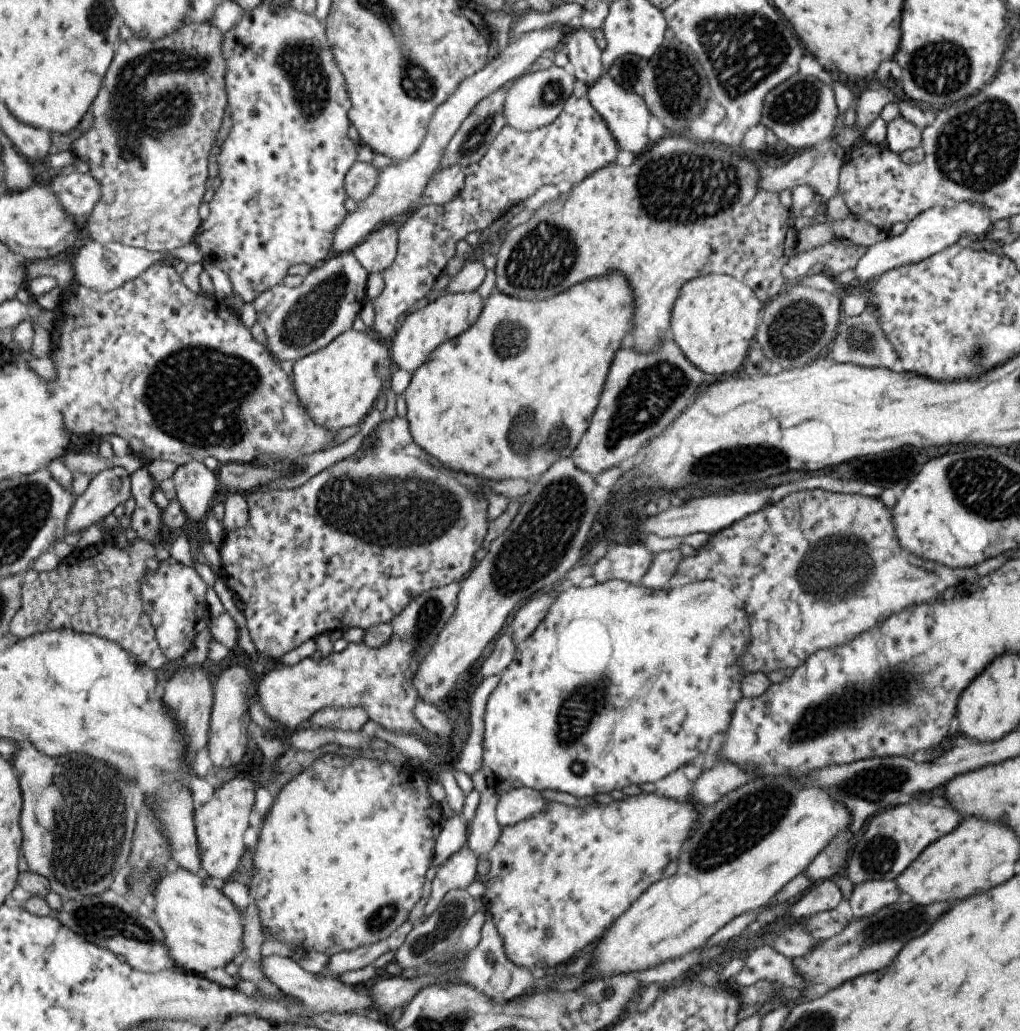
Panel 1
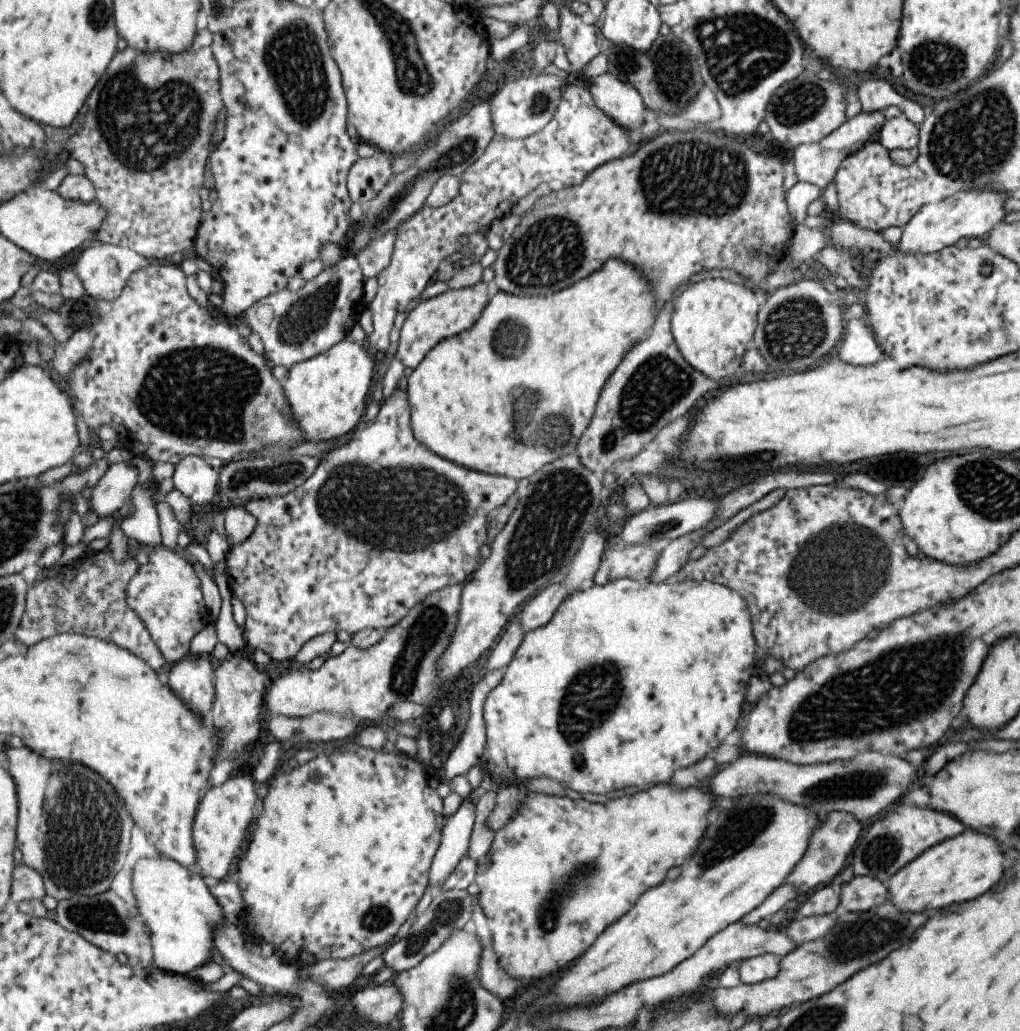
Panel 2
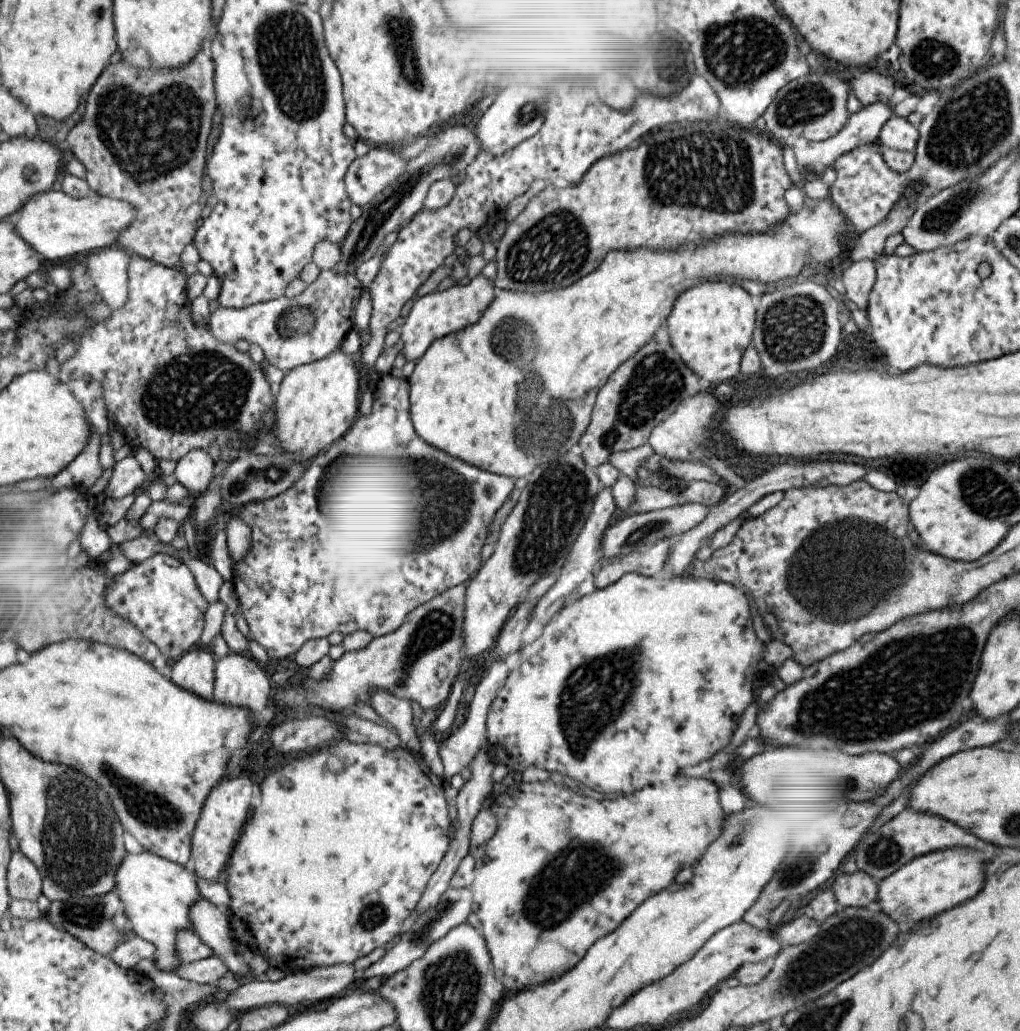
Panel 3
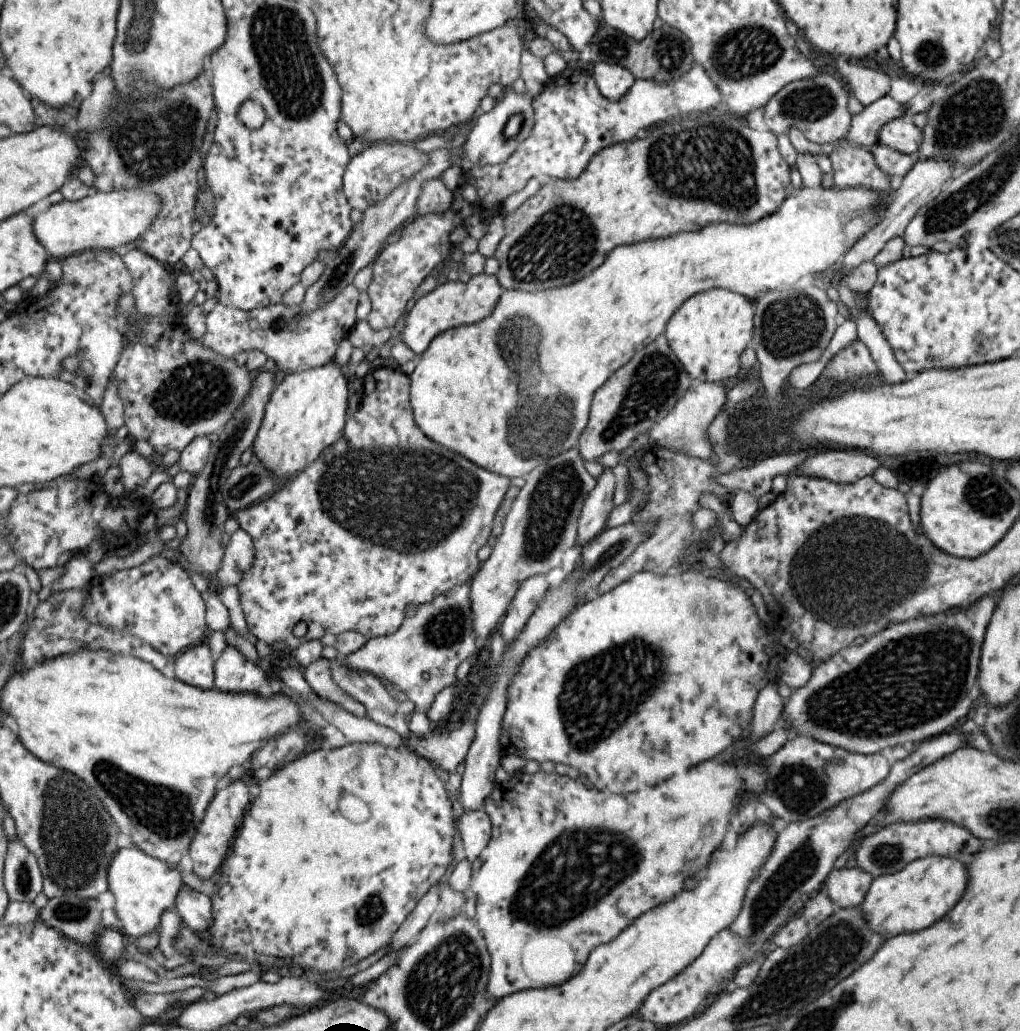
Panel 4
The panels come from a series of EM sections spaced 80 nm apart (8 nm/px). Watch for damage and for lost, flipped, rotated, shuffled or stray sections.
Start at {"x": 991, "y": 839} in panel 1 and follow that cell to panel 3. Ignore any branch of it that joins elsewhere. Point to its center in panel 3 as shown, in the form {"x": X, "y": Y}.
{"x": 934, "y": 883}

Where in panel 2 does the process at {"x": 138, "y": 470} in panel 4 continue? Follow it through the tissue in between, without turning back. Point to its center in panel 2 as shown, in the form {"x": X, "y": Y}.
{"x": 112, "y": 492}

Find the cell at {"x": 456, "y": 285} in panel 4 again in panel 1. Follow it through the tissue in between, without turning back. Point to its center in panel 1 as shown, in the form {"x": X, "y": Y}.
{"x": 449, "y": 315}

